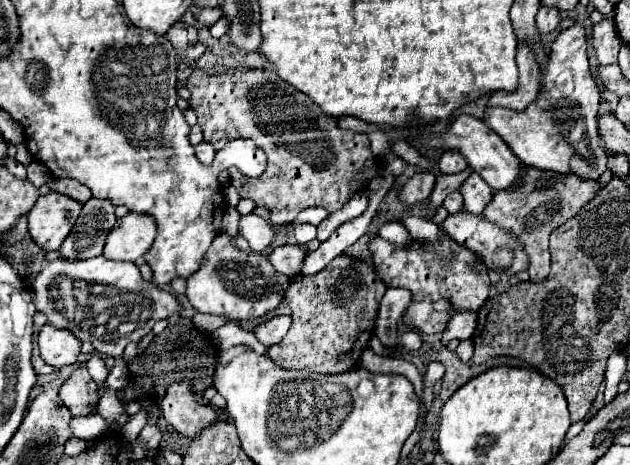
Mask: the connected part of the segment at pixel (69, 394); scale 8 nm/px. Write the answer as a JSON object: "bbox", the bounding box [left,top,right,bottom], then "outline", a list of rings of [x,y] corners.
{"bbox":[59,366,99,416],"outline":[[[77,366],[71,376],[59,386],[61,402],[73,412],[73,416],[87,416],[91,406],[99,402],[97,398],[97,384],[89,376],[87,368]]]}

